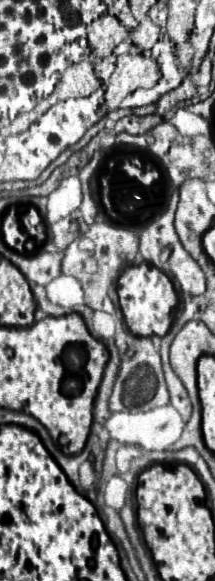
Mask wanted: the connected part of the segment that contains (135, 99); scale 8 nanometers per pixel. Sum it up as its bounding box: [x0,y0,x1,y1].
[128,82,158,108]

